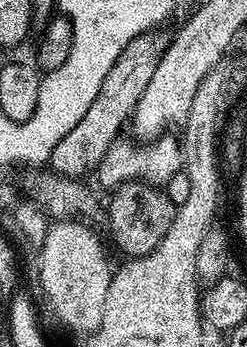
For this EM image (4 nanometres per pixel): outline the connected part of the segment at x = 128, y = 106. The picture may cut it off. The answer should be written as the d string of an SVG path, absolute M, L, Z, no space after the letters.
M163 30L147 31L122 51L122 57L114 63L110 73L106 73L106 81L102 81L102 89L98 89L98 97L90 109L86 109L86 117L54 145L50 167L55 174L69 177L84 177L84 174L95 172L96 166L106 157L110 145L121 138L123 129L136 112L138 101L142 93L146 93L146 85L150 85L150 77L154 77L154 69L158 69L158 61L162 53L168 48L169 36L163 35Z

